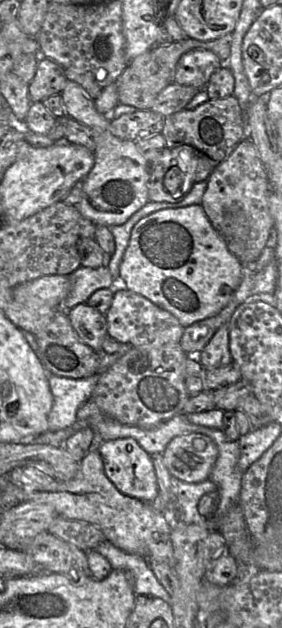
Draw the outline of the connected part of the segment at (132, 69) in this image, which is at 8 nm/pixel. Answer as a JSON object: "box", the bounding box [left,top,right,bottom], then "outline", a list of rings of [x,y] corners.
{"box":[115,34,232,110],"outline":[[[232,34],[210,41],[199,41],[188,38],[182,41],[164,39],[146,53],[131,60],[123,73],[115,81],[120,104],[135,107],[137,110],[151,109],[158,94],[169,84],[174,83],[175,69],[180,57],[195,49],[205,49],[214,52],[223,63],[229,58]]]}

